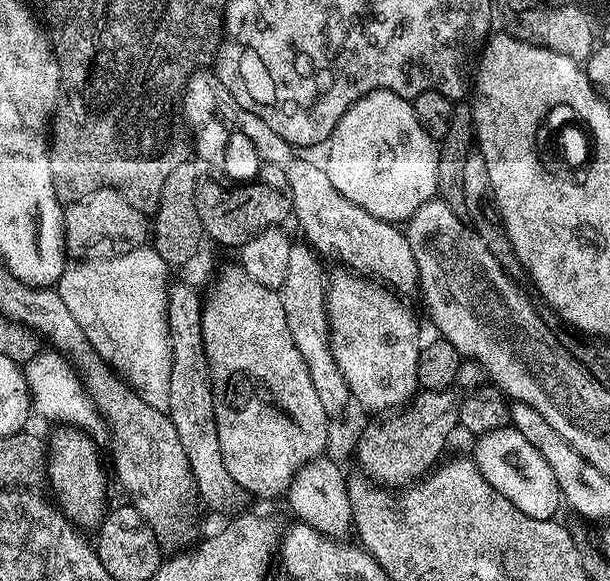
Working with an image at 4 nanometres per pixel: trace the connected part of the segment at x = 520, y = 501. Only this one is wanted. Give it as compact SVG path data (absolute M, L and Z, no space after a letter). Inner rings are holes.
M509 426L485 432L477 440L480 441L476 444L474 459L478 470L502 498L514 502L514 506L518 506L522 514L530 514L530 518L551 520L557 515L556 511L562 508L562 497L554 470L550 470L546 458L530 446L525 435Z

